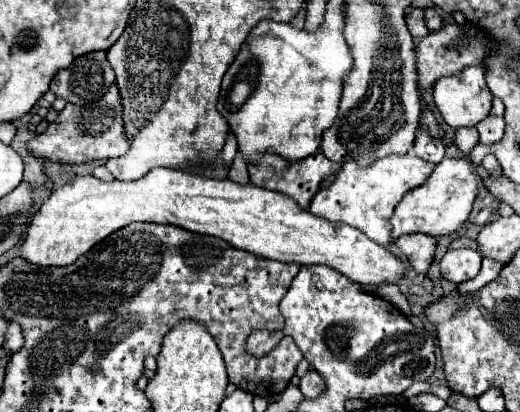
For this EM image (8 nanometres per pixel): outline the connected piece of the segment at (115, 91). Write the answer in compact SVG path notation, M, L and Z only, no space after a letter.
M117 84L109 86L109 92L95 104L89 106L75 106L67 104L55 122L49 124L49 128L35 136L27 150L35 156L61 162L61 164L87 164L91 160L107 160L123 156L131 146L131 140L125 134L123 124L123 104Z

